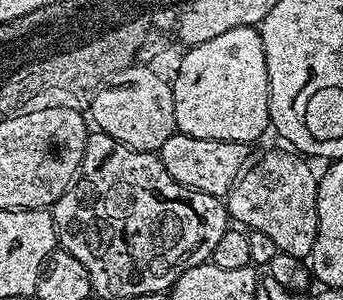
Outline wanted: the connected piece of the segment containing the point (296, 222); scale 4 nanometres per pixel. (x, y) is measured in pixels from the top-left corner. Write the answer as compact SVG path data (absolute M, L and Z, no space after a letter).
M274 149L271 153L264 154L255 165L253 162L230 188L224 198L224 204L227 214L233 220L235 217L239 221L235 221L239 226L268 235L268 239L272 239L272 243L276 243L279 253L306 259L309 258L312 247L316 243L316 231L318 230L318 203L320 200L318 177L310 170L311 162L309 160L303 159L297 152L286 152L290 153L281 153L280 150Z

